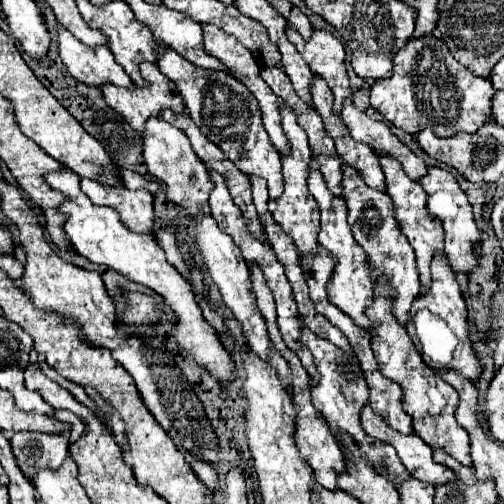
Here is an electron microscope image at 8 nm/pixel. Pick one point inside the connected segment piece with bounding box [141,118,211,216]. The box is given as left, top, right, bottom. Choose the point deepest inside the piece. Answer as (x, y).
(168, 155)

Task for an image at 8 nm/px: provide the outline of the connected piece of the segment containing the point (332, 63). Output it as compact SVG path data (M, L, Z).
M289 26L287 36L295 44L303 60L309 64L313 74L321 76L327 82L327 86L335 96L335 104L333 104L335 112L337 116L341 116L343 104L353 98L349 78L347 78L347 68L345 68L343 44L331 32L325 30L313 30L311 40L305 42L301 34L293 30L293 26Z

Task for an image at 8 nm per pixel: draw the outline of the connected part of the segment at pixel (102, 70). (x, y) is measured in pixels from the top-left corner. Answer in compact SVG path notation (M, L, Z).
M59 26L59 56L69 74L87 86L101 88L105 84L115 84L121 88L135 88L107 46L89 48L63 26Z

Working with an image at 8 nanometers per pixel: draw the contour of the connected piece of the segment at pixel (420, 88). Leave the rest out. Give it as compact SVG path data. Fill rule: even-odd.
M435 36L409 40L403 50L397 52L393 60L393 76L385 80L377 80L371 86L371 106L379 110L391 124L405 130L407 134L417 134L423 128L433 128L439 138L449 138L459 132L475 134L481 126L487 124L491 118L491 98L495 94L495 88L491 86L491 80L479 78L471 74L465 66L461 66L449 52L447 46L439 46Z

